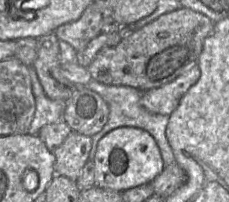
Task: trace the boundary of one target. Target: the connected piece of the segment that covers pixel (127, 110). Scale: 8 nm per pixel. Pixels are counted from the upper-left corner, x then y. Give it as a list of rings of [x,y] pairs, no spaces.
[[[91,80],[87,84],[85,84],[83,88],[87,88],[98,93],[108,104],[110,111],[108,121],[103,127],[103,129],[99,131],[97,134],[91,136],[92,147],[89,153],[89,160],[94,161],[98,143],[107,133],[109,133],[111,130],[115,128],[128,126],[145,130],[154,137],[159,146],[163,158],[164,168],[170,165],[171,163],[175,162],[173,150],[166,136],[166,128],[169,122],[169,116],[154,114],[147,111],[140,103],[141,96],[143,93],[142,91],[130,86],[108,85],[95,80]]]

